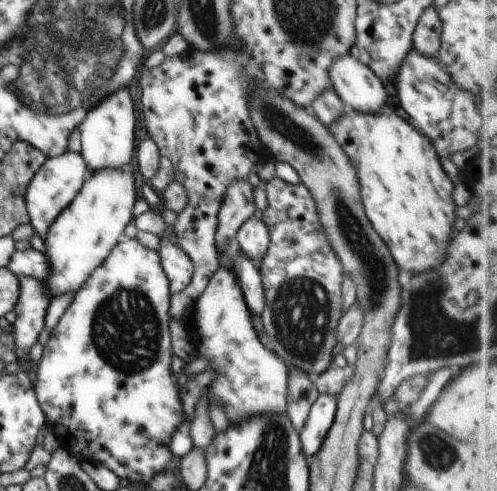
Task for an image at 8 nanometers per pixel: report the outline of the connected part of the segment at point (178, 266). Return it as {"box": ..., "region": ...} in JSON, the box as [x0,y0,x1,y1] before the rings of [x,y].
{"box":[158,237,194,294],"region":[[[171,237],[168,241],[162,241],[158,254],[171,294],[182,292],[190,284],[194,272],[192,259]]]}

